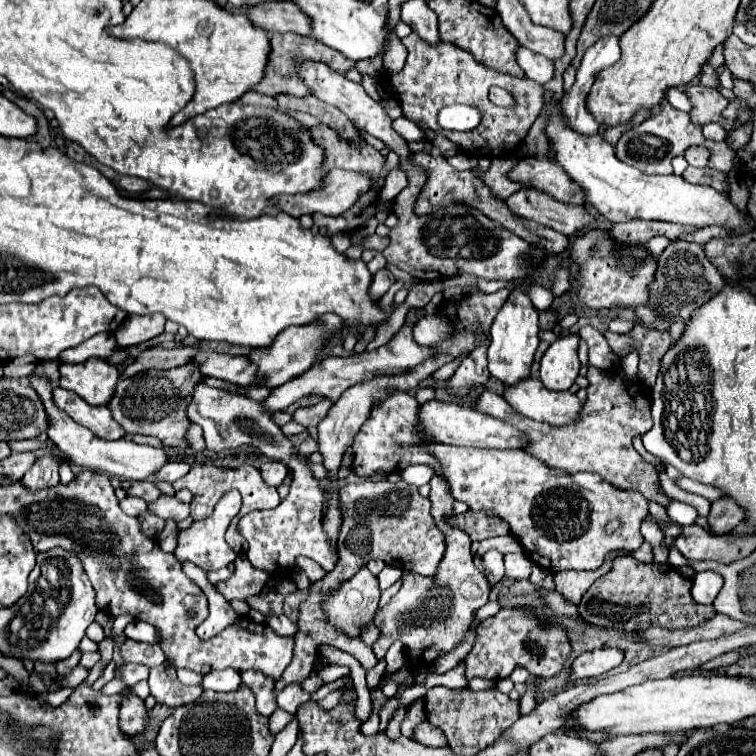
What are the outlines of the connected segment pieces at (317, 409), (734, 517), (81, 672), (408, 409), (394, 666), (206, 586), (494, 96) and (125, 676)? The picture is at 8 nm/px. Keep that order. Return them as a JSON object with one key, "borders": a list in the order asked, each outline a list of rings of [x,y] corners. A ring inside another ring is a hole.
{"borders":[[[[324,398],[324,400],[320,400],[320,402],[314,404],[314,406],[298,408],[298,410],[292,414],[292,420],[298,422],[298,424],[302,424],[306,430],[308,430],[308,428],[314,428],[314,426],[326,416],[326,412],[328,412],[330,406],[332,406],[332,402]]],[[[720,498],[712,502],[710,514],[708,514],[710,534],[724,536],[732,528],[736,528],[742,520],[744,520],[744,510],[732,498]]],[[[76,666],[76,668],[72,670],[72,674],[70,674],[70,678],[62,680],[62,686],[78,686],[88,674],[90,674],[90,670],[86,670],[86,668],[82,668],[82,666]]],[[[388,392],[388,396],[380,402],[374,404],[370,410],[368,420],[362,424],[360,432],[354,438],[352,450],[354,450],[354,466],[352,472],[360,478],[368,478],[374,474],[392,474],[392,472],[402,472],[410,464],[428,464],[436,468],[440,474],[440,464],[430,456],[426,450],[418,448],[422,440],[416,434],[416,412],[418,412],[418,402],[414,396],[406,392]]],[[[396,640],[396,642],[390,646],[390,650],[386,652],[386,670],[388,670],[388,672],[398,672],[398,668],[402,666],[402,664],[400,664],[402,648],[404,648],[402,642]]],[[[202,582],[200,588],[206,592],[208,602],[210,602],[210,616],[198,626],[198,636],[202,640],[208,640],[210,636],[216,636],[222,632],[226,626],[230,626],[234,620],[240,618],[240,614],[218,594],[216,588],[212,588],[210,582]]],[[[498,86],[490,88],[490,100],[500,108],[512,108],[514,106],[514,96],[510,92],[506,92],[504,88],[498,88]]],[[[122,664],[114,672],[126,686],[134,686],[140,680],[148,678],[148,668],[142,664]]]]}

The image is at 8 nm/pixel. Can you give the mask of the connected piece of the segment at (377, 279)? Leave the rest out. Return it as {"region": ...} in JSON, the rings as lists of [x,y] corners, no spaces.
{"region":[[[382,268],[376,272],[376,276],[372,278],[372,284],[370,284],[369,295],[372,299],[377,299],[384,295],[388,289],[395,282],[395,278],[391,274],[390,270]]]}

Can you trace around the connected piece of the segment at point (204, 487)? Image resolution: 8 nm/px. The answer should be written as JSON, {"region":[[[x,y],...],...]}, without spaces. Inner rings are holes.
{"region":[[[194,462],[192,468],[190,468],[190,472],[188,472],[184,478],[176,480],[172,486],[174,486],[174,490],[186,488],[186,490],[190,490],[190,492],[194,494],[194,498],[192,498],[192,502],[190,502],[190,508],[192,508],[192,514],[190,514],[190,516],[192,516],[194,520],[204,520],[204,518],[208,518],[208,516],[214,512],[216,502],[218,502],[226,492],[238,490],[238,492],[242,494],[242,508],[240,508],[238,516],[230,522],[230,528],[228,528],[228,534],[226,534],[226,542],[228,542],[238,554],[244,554],[244,552],[246,552],[246,546],[244,546],[246,542],[242,540],[242,536],[240,536],[240,532],[238,532],[238,520],[240,520],[244,514],[252,512],[254,508],[276,508],[276,506],[280,504],[278,492],[276,492],[276,490],[270,490],[270,488],[264,484],[260,472],[258,472],[254,466],[250,466],[250,464],[242,464],[242,466],[238,466],[238,468],[218,468],[218,466],[214,466],[214,464]]]}

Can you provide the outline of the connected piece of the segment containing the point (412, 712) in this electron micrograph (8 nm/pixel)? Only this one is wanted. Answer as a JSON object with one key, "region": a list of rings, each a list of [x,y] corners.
{"region":[[[418,698],[416,702],[412,702],[408,706],[408,716],[406,720],[402,722],[402,736],[406,738],[412,738],[414,736],[414,728],[424,722],[426,716],[424,716],[424,698]]]}

